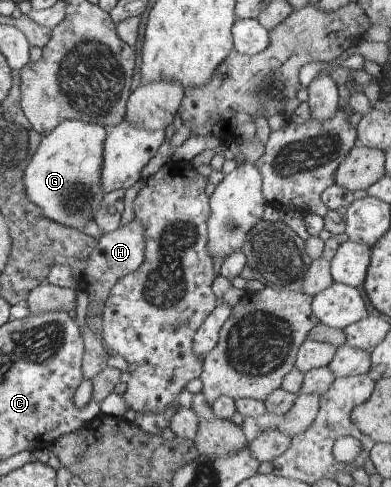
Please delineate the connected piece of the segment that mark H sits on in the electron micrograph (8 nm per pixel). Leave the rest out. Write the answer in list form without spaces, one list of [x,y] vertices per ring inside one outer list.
[[[137,219],[101,237],[87,259],[85,267],[85,281],[89,284],[86,291],[90,300],[104,303],[109,295],[109,289],[115,285],[117,279],[136,271],[143,263],[145,243],[145,227]]]

